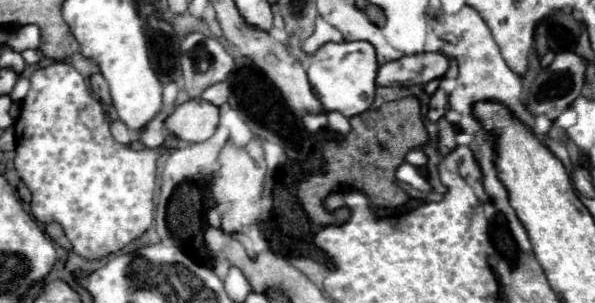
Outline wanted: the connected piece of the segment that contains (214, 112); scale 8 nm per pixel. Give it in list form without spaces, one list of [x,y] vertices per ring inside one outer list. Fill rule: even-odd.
[[[200,98],[180,104],[166,120],[166,128],[184,142],[208,140],[220,122],[220,108]]]

